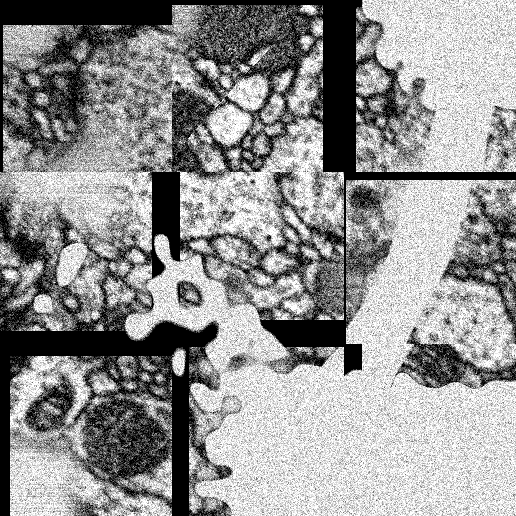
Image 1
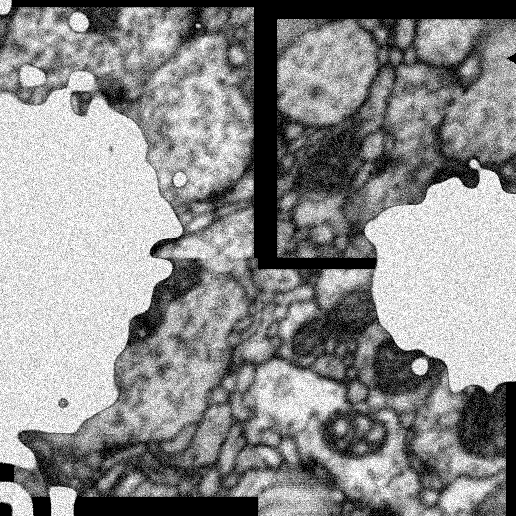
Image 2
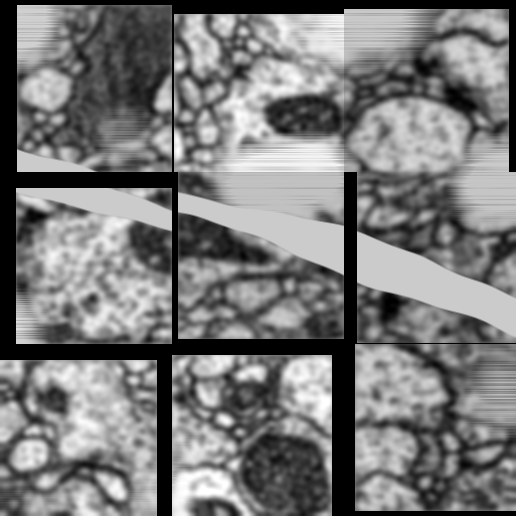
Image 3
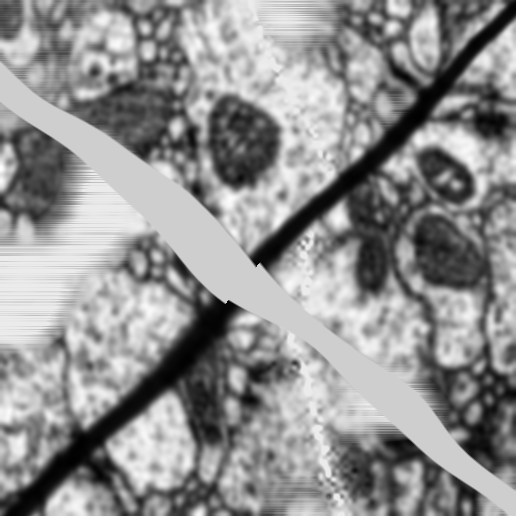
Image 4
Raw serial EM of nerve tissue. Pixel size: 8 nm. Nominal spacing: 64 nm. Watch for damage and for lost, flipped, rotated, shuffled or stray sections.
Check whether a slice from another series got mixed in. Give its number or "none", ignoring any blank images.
none

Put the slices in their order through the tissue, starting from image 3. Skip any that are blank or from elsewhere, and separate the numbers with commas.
3, 1, 4, 2

